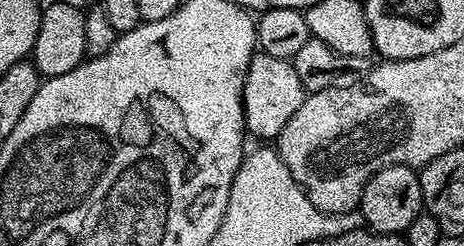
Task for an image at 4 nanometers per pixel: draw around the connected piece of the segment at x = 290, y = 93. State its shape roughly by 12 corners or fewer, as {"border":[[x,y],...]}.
{"border":[[260,52],[244,79],[244,127],[272,142],[305,98],[291,60]]}

